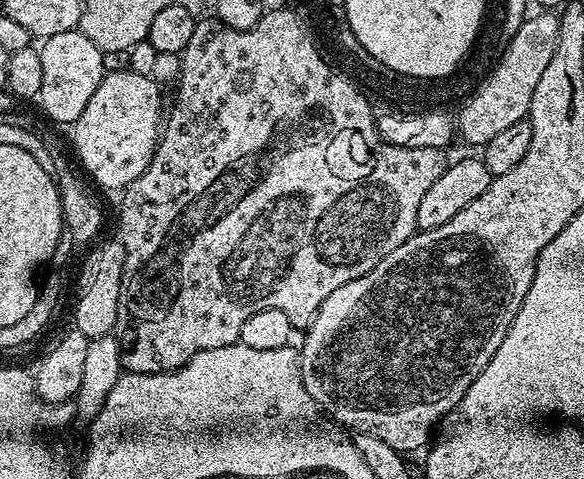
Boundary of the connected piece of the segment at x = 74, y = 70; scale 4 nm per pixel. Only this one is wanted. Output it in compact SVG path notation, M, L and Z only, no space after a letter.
M81 28L60 31L60 35L52 35L45 38L41 42L38 54L40 55L41 78L40 91L36 98L37 104L42 104L43 111L56 124L66 125L66 127L73 126L74 121L80 119L80 111L84 111L84 107L88 107L88 99L92 99L92 94L96 91L96 87L100 87L104 76L104 68L102 69L104 54L102 50L96 47L96 43L92 43L82 33Z

